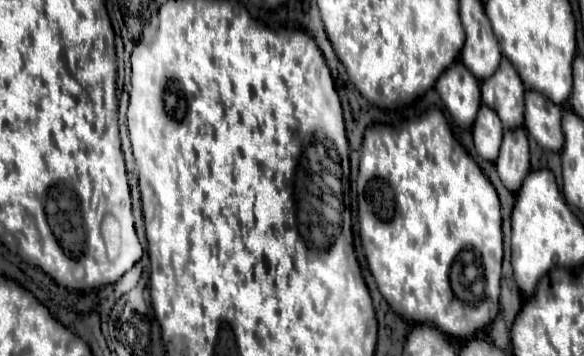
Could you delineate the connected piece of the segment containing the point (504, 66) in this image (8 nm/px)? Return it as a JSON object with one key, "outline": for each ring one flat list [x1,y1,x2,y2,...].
{"outline":[[502,58,500,68,488,80,480,82,484,104,488,104,502,120,504,128,524,124,524,84,508,58]]}

